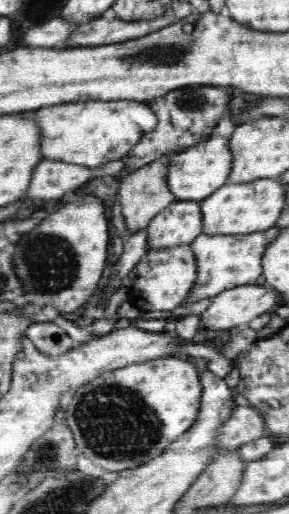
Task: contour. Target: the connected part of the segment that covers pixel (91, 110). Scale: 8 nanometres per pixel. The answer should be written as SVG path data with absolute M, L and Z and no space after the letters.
M118 100L118 101L76 101L45 107L33 113L42 134L39 142L41 157L50 161L60 161L79 166L89 167L93 172L96 168L120 160L142 140L144 135L150 134L156 127L158 118L146 102Z

